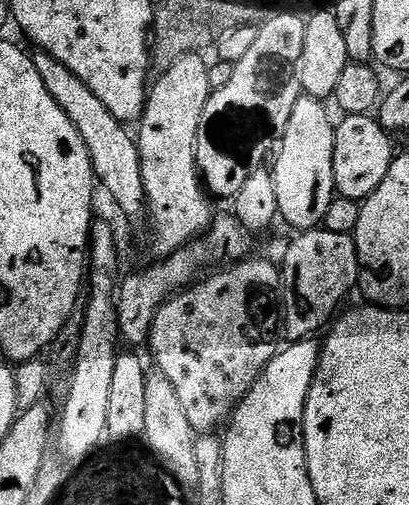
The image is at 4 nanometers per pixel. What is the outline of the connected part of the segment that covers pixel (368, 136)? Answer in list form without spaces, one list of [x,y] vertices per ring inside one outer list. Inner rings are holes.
[[[371,115],[344,116],[335,127],[333,179],[338,196],[360,203],[374,195],[386,177],[393,160],[391,141],[386,129]]]

